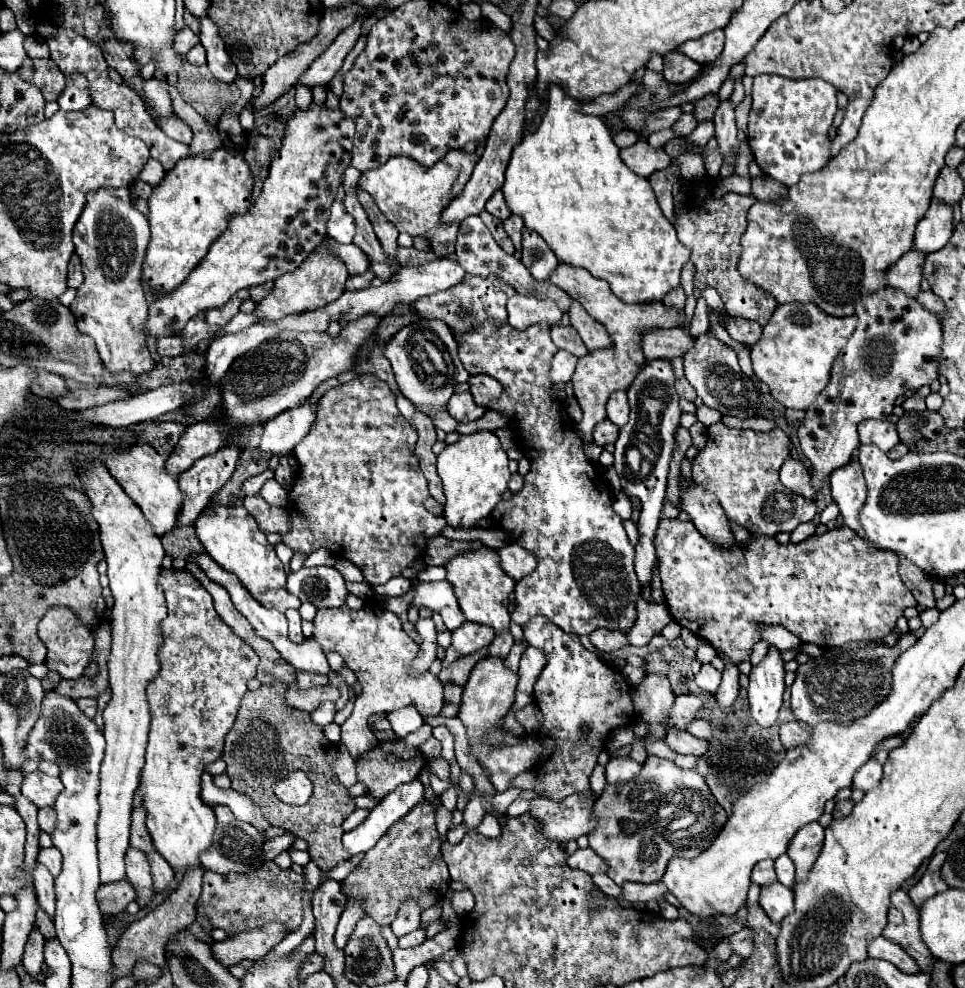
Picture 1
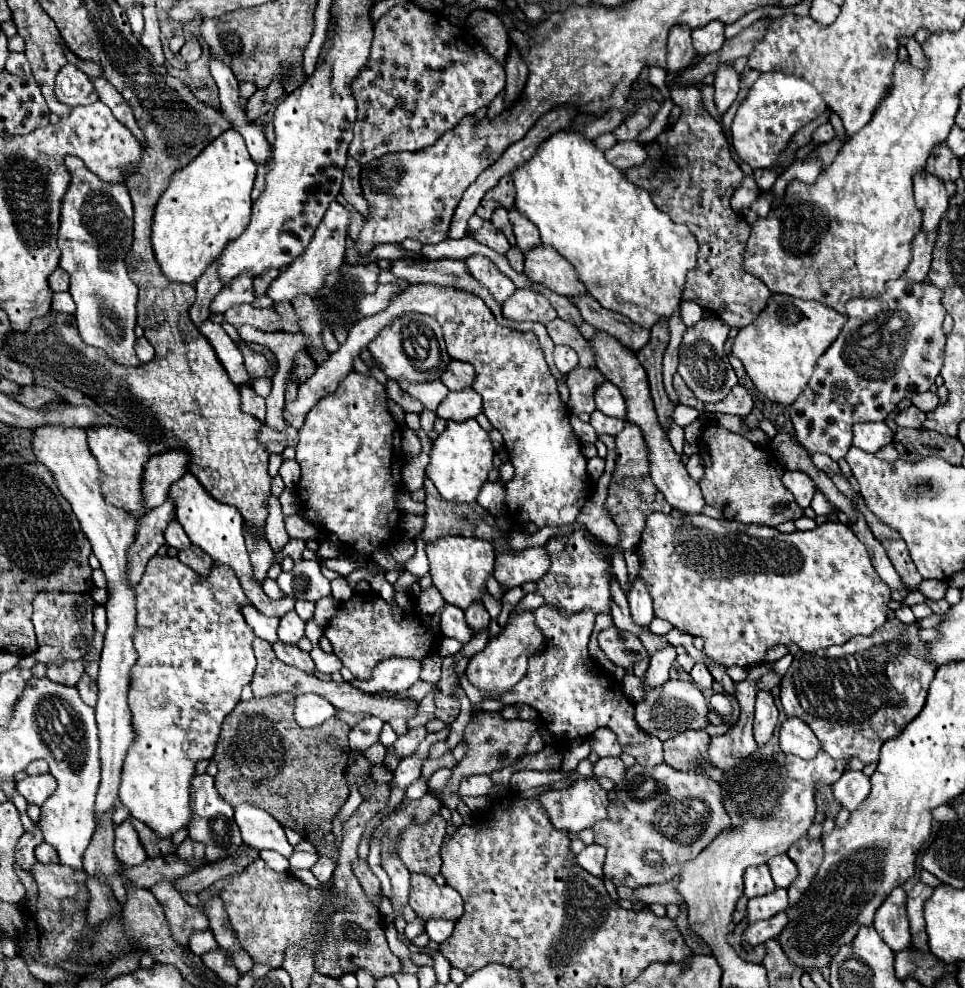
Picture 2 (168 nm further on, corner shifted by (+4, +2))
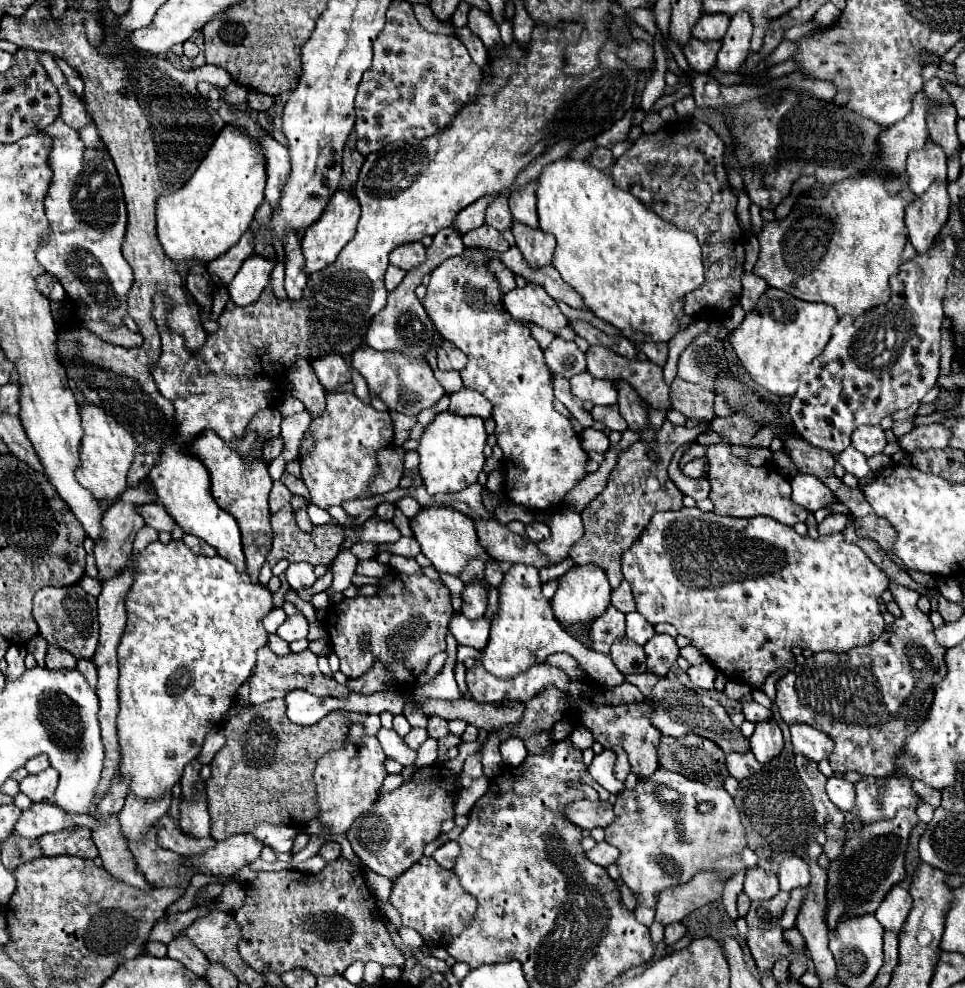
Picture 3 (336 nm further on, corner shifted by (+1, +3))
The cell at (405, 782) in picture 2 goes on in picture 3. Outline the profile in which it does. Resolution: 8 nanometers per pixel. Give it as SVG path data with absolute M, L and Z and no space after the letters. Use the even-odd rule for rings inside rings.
M426 739L424 745L418 749L418 759L416 759L416 767L430 767L436 763L438 757L438 741L436 739Z

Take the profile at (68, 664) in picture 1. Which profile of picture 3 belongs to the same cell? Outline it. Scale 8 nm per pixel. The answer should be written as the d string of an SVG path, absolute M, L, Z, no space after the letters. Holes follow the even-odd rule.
M80 585L44 587L34 597L34 619L40 635L50 645L60 645L76 659L92 659L98 645L98 611L96 597L88 595Z

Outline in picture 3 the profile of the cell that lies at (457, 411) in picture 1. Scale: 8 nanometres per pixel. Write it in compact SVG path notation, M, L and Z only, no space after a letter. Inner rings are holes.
M460 389L450 395L450 411L456 415L476 415L488 419L492 415L492 403L478 391Z

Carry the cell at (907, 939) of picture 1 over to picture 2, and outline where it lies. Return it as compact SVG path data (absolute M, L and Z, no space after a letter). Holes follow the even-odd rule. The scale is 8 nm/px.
M895 888L887 900L881 904L881 908L875 914L875 930L885 940L885 944L899 952L907 950L911 946L911 932L909 932L909 918L905 910L905 898L907 894L901 888Z

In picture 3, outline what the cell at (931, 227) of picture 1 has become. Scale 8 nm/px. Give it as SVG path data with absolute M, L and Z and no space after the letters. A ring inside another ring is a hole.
M928 139L920 151L910 151L906 163L906 175L908 175L908 187L912 189L914 195L926 193L926 189L934 181L946 183L944 149L940 149L940 145Z

